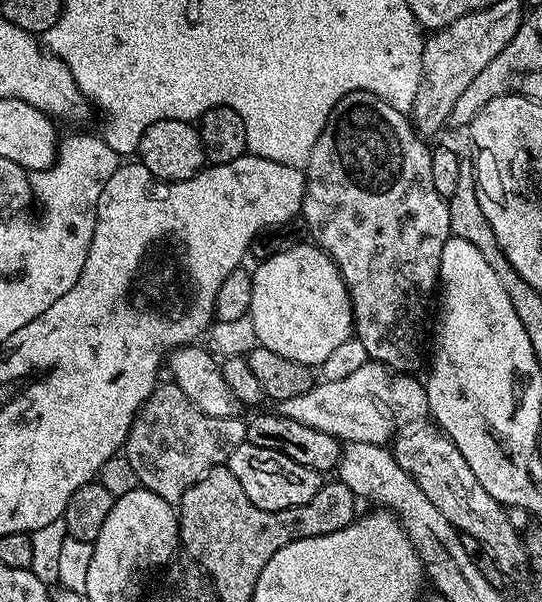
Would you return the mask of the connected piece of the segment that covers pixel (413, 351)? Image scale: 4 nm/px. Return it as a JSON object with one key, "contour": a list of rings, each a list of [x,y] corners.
{"contour":[[[376,96],[364,99],[366,102],[345,100],[338,105],[334,115],[325,125],[315,148],[304,167],[305,199],[301,205],[300,217],[305,218],[309,230],[313,233],[312,241],[320,246],[332,258],[339,268],[341,279],[349,290],[349,299],[353,305],[353,329],[355,337],[367,348],[370,359],[382,362],[394,372],[413,372],[421,358],[421,349],[425,346],[425,321],[429,318],[429,301],[434,301],[435,291],[439,286],[439,260],[443,256],[443,244],[447,244],[450,230],[448,224],[448,201],[439,192],[435,192],[435,183],[431,176],[431,150],[423,138],[414,129],[412,121],[402,111],[396,110],[391,103]]]}

